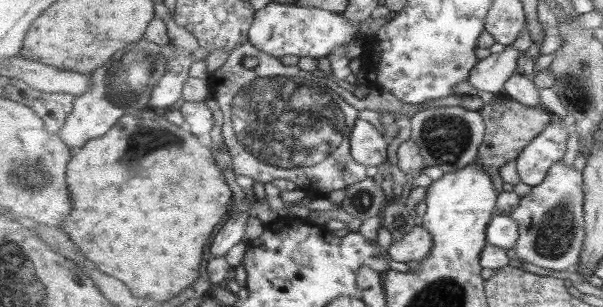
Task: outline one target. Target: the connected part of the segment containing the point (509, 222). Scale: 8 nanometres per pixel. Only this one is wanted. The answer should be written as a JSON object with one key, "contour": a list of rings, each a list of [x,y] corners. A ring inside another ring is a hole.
{"contour":[[[504,214],[492,218],[488,228],[488,244],[504,248],[509,258],[521,263],[523,259],[514,250],[519,239],[520,226],[514,218]]]}

